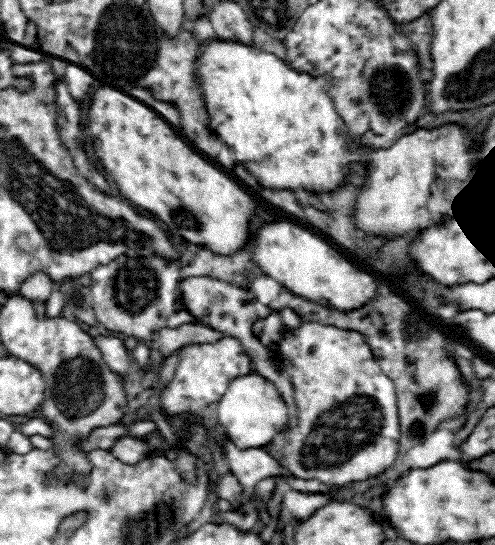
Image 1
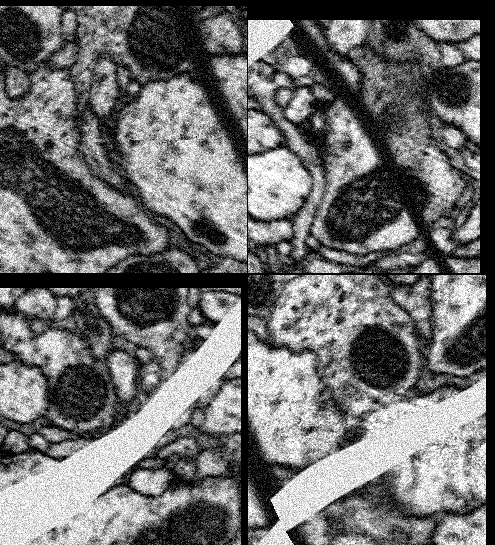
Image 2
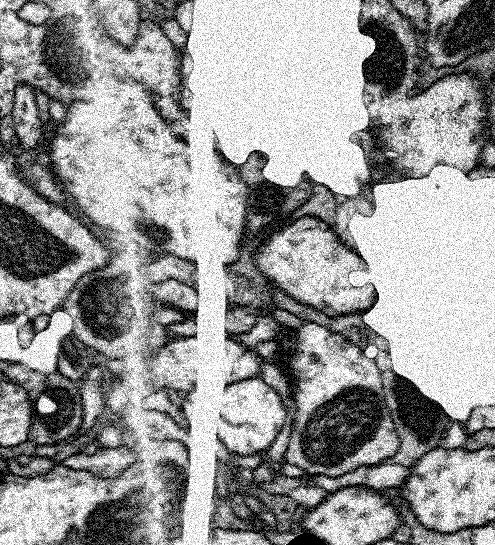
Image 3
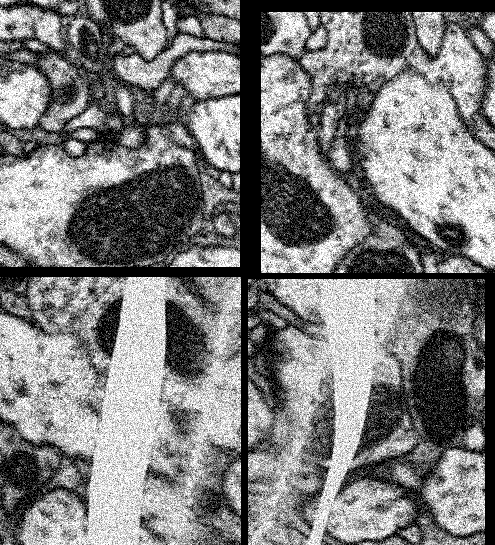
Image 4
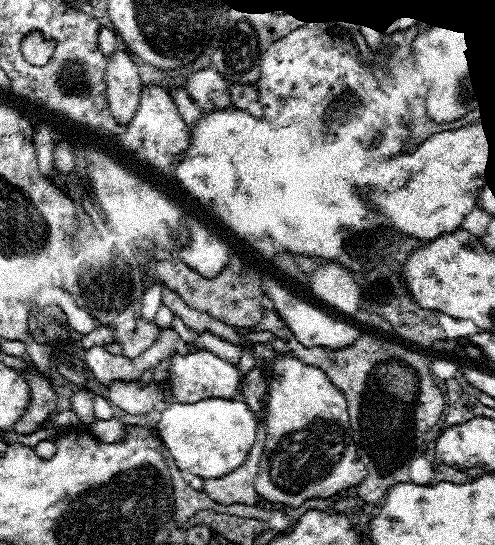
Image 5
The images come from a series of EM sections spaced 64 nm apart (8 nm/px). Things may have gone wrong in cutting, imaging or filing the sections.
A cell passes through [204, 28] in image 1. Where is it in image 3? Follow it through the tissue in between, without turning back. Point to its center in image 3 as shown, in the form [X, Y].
[179, 38]

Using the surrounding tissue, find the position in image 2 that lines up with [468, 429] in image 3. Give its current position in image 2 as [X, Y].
[463, 234]

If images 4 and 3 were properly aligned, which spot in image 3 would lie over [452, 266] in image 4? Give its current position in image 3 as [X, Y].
[162, 266]

